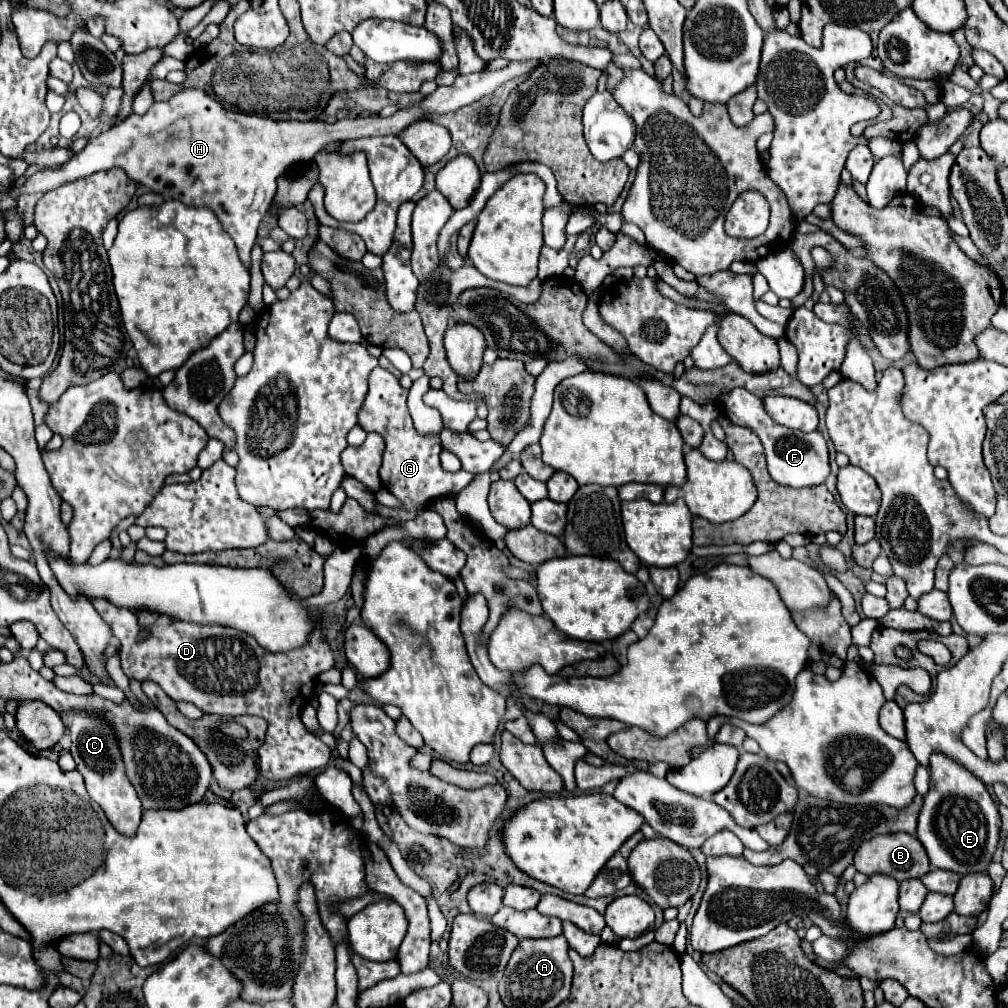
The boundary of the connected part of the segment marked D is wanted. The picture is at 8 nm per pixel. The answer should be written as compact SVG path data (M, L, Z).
M93 602L93 606L119 638L121 666L129 678L157 682L171 700L191 702L207 714L255 714L267 720L266 737L259 748L259 770L263 778L289 780L327 766L331 750L309 734L299 718L301 704L309 700L317 674L333 668L333 652L323 640L323 634L317 634L317 638L301 650L269 654L257 646L255 638L249 638L249 634L241 634L239 630L157 620L147 628L149 636L139 640L141 624L131 610L109 606L107 602Z

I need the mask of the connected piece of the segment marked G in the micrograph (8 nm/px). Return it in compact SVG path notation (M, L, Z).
M375 368L369 376L369 392L359 410L359 426L367 432L377 432L385 440L383 450L383 466L379 470L379 478L383 488L387 488L399 502L405 512L419 514L425 506L435 500L457 496L471 480L473 474L459 470L459 474L451 474L441 468L441 440L437 434L421 436L407 410L407 390L399 384L399 380L383 370Z

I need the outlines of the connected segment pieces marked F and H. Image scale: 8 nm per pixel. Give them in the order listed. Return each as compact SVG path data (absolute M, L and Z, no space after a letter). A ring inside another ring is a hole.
M735 388L727 394L721 394L719 402L721 402L725 416L733 424L749 426L749 428L753 428L753 432L757 432L757 436L761 438L763 448L765 448L769 474L777 484L791 486L791 488L805 488L805 486L817 486L817 484L825 482L825 478L829 476L829 452L827 452L827 442L819 432L805 434L805 432L791 430L791 428L777 424L765 412L763 400L757 398L755 394L747 392L745 388Z
M511 62L503 70L481 70L467 76L457 76L451 86L439 86L421 104L399 110L389 118L369 116L369 118L345 118L335 124L321 120L311 122L279 122L269 116L239 114L225 110L213 96L197 88L181 88L165 102L155 102L145 116L131 114L123 122L111 126L97 140L89 140L87 146L77 152L61 168L45 168L35 172L25 186L7 192L11 198L19 198L27 192L47 192L65 182L85 178L99 170L109 170L113 166L123 168L129 178L143 184L151 192L181 200L189 206L207 206L215 212L223 230L233 238L241 262L251 266L251 248L257 238L259 224L267 214L273 196L277 192L277 178L293 162L309 162L321 148L331 142L345 142L363 136L389 136L399 134L411 122L423 118L423 112L453 112L469 106L497 90L497 86L531 74L539 62Z

